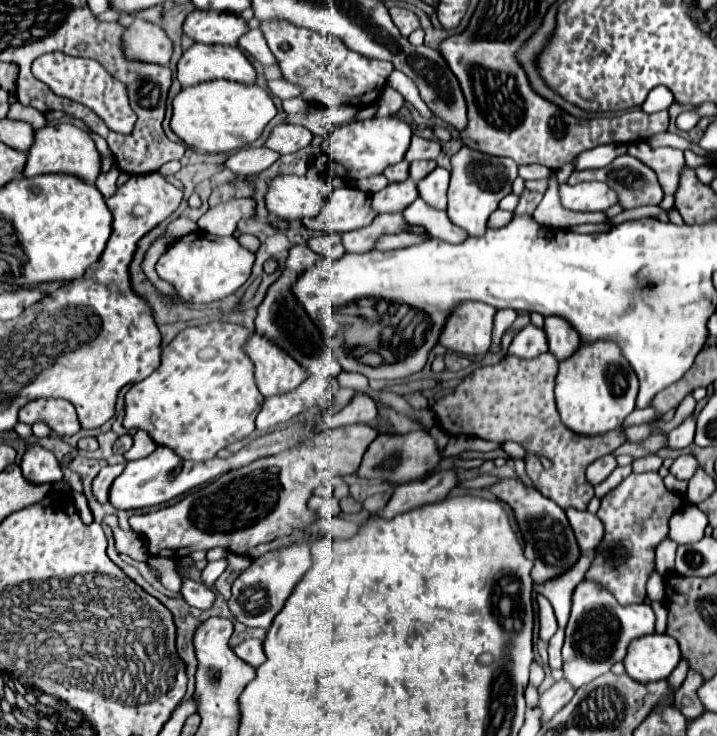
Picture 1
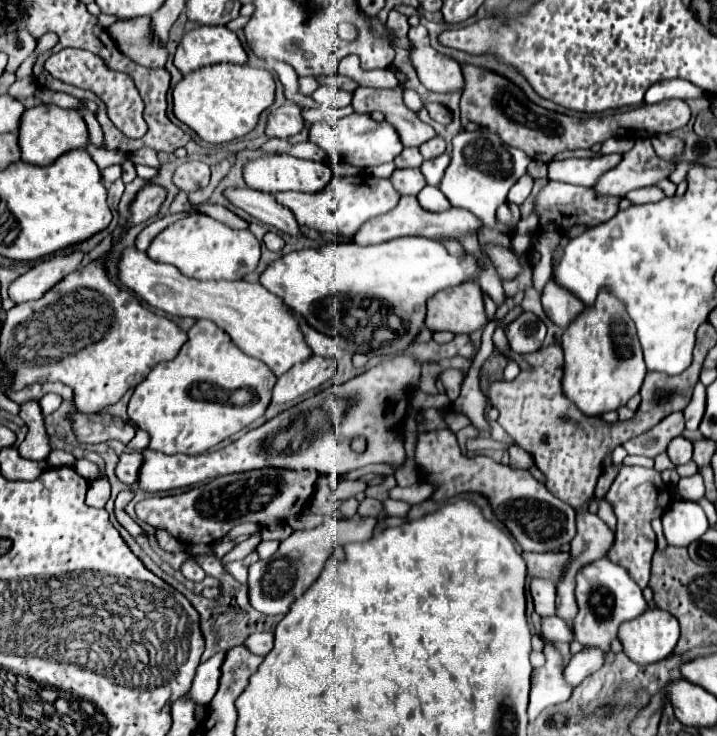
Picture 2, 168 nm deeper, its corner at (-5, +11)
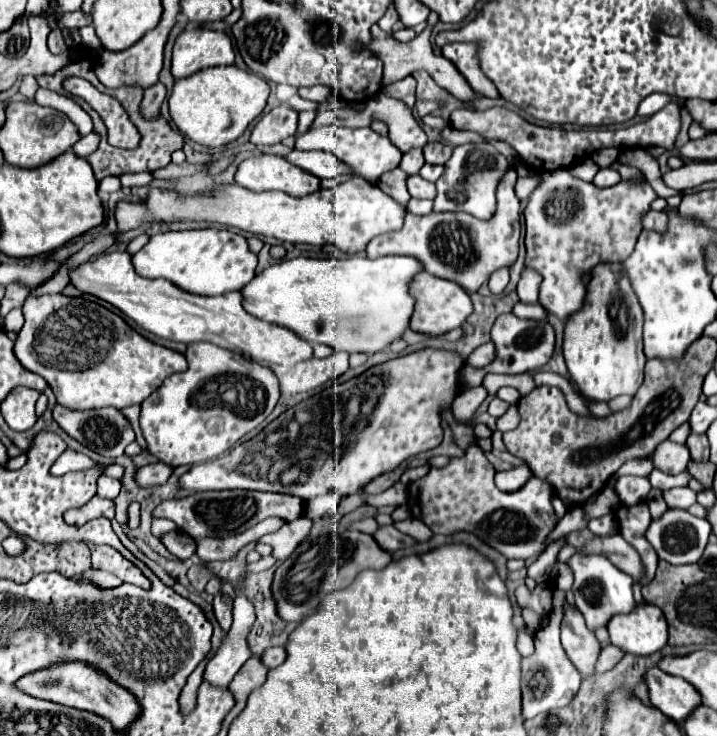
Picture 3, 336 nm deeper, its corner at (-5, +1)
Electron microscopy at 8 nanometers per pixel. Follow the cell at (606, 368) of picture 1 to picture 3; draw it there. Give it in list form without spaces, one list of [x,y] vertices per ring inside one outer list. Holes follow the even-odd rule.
[[[619,263],[593,267],[591,283],[581,311],[565,321],[563,355],[571,383],[587,401],[611,401],[619,395],[635,395],[643,383],[643,311],[631,291],[627,275]]]

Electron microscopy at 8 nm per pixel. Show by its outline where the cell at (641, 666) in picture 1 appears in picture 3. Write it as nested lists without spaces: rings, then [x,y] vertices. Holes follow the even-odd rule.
[[[641,603],[631,615],[615,615],[607,625],[611,643],[635,657],[647,657],[661,651],[667,641],[667,621],[659,607]]]

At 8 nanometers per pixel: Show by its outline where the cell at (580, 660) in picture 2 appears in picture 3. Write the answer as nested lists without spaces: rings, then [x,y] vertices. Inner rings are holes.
[[[613,645],[603,647],[599,653],[599,659],[595,663],[595,675],[601,675],[601,673],[613,669],[621,657],[623,657],[623,651],[619,651],[619,647],[613,647]]]

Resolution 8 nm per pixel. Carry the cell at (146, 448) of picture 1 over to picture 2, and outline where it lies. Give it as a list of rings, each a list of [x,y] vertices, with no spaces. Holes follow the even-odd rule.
[[[137,429],[135,437],[131,439],[131,443],[127,447],[133,451],[143,451],[143,449],[147,449],[147,445],[149,445],[149,433],[143,429]]]

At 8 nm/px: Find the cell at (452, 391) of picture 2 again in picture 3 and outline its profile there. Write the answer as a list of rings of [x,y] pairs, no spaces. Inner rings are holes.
[[[507,313],[507,315],[501,315],[493,329],[491,329],[491,341],[495,343],[497,347],[497,357],[493,361],[493,367],[485,367],[485,369],[471,369],[471,371],[459,371],[459,381],[461,381],[461,391],[467,391],[471,387],[477,387],[481,385],[485,373],[509,373],[509,375],[515,375],[515,373],[527,373],[527,371],[537,371],[541,369],[551,353],[553,353],[553,347],[555,347],[555,333],[553,333],[553,327],[545,321],[525,321],[525,319],[517,319],[515,315]]]

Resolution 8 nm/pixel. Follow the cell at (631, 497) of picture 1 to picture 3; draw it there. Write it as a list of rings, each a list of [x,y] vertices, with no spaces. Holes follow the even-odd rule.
[[[639,501],[637,505],[625,505],[621,503],[619,509],[615,511],[615,517],[619,521],[619,533],[621,537],[637,549],[641,563],[643,563],[643,577],[639,579],[639,585],[647,585],[655,577],[657,569],[657,553],[651,547],[651,543],[645,537],[645,531],[651,523],[651,513],[647,501]]]

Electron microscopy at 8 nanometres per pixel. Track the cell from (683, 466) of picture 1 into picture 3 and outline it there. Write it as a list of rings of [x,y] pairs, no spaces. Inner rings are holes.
[[[667,439],[667,443],[659,443],[659,447],[653,453],[653,465],[661,469],[663,473],[683,473],[687,471],[687,463],[691,461],[687,445],[679,445]]]

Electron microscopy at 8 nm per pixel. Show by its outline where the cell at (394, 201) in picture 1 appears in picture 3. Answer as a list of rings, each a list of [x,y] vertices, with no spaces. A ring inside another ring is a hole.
[[[419,175],[407,177],[407,191],[415,199],[435,199],[435,195],[437,195],[435,185],[425,181],[425,179],[421,179]]]

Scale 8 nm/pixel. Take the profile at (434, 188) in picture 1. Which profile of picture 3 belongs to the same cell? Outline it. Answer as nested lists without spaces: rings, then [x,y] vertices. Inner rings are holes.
[[[425,163],[425,165],[421,167],[419,175],[421,175],[423,179],[427,179],[427,181],[435,183],[435,181],[443,175],[443,167],[441,167],[441,165],[427,165],[427,163]]]

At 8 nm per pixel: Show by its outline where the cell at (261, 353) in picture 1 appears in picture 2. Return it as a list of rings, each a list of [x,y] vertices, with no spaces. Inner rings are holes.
[[[137,247],[123,249],[117,269],[123,287],[131,289],[149,307],[177,317],[213,321],[215,325],[219,325],[219,329],[229,333],[231,341],[235,341],[235,345],[243,353],[267,363],[277,377],[291,369],[295,363],[307,361],[313,353],[305,343],[299,317],[263,285],[247,281],[187,279],[177,267],[157,263],[149,259],[147,253],[141,253]]]

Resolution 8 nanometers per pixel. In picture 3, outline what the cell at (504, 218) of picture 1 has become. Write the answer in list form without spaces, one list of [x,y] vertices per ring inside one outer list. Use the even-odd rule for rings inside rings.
[[[509,171],[499,183],[497,211],[489,221],[479,221],[467,213],[431,213],[425,217],[405,213],[405,225],[399,231],[377,235],[367,245],[367,257],[377,259],[383,255],[413,255],[419,257],[423,269],[441,279],[459,283],[467,293],[475,293],[493,271],[503,265],[513,265],[519,251],[521,205],[515,195],[517,173]]]

